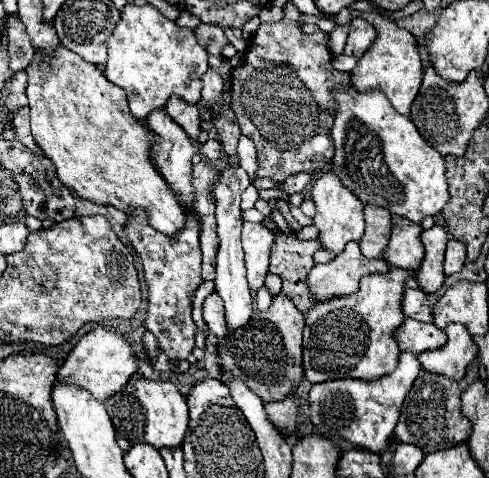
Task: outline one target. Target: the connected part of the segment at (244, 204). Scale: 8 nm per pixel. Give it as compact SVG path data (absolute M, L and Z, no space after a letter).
M251 184L245 192L243 192L243 200L241 200L241 208L243 210L249 210L249 208L253 208L253 204L259 200L259 196L257 196L257 188Z

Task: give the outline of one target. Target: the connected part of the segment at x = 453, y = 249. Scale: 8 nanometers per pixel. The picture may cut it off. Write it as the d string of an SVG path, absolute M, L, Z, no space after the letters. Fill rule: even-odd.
M449 240L447 242L447 252L445 252L445 274L455 274L463 268L463 264L467 262L467 250L465 244L461 244L459 240Z

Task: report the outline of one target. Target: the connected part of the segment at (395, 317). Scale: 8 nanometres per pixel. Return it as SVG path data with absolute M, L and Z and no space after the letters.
M391 268L385 274L367 274L361 278L359 290L353 296L335 296L333 300L323 300L315 304L305 314L305 328L303 328L303 370L305 378L311 384L327 382L335 378L363 378L375 380L377 376L391 374L397 368L397 340L395 330L405 322L405 314L401 308L401 300L405 294L405 284L413 278L417 270L405 268Z

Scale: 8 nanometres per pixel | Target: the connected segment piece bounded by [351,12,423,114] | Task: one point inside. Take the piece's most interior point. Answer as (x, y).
(393, 65)

